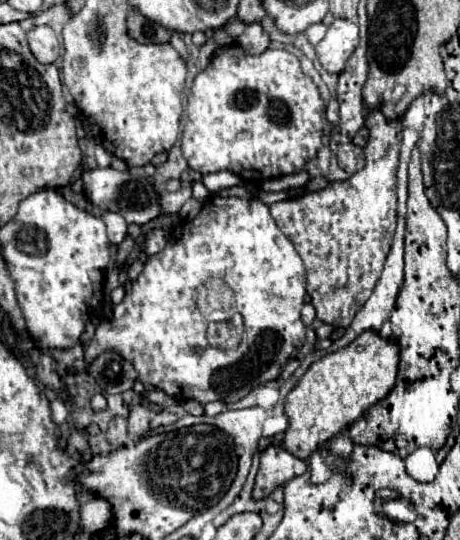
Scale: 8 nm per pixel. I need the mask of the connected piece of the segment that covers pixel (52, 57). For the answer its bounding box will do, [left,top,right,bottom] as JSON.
[28,27,60,63]

